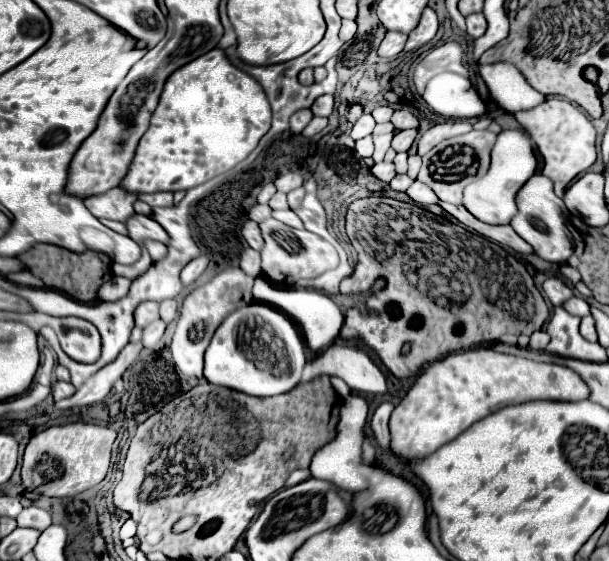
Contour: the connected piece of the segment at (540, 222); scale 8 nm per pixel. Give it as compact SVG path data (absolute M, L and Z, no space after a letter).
M535 174L519 192L517 192L519 214L511 220L513 230L535 248L535 254L547 262L565 264L573 254L571 232L567 228L567 208L563 200L553 192L553 182L543 174Z

